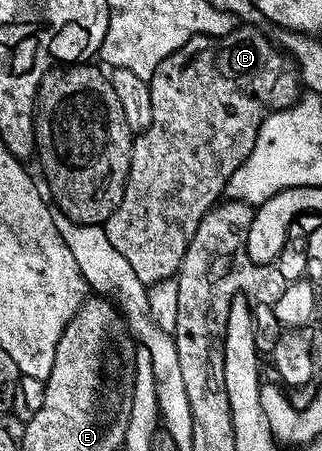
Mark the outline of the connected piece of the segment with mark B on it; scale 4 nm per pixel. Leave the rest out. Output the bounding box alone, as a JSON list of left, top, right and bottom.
[103,24,302,284]

